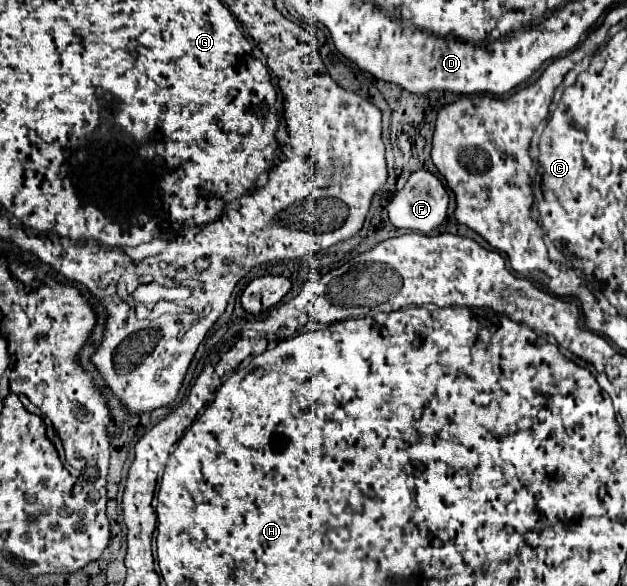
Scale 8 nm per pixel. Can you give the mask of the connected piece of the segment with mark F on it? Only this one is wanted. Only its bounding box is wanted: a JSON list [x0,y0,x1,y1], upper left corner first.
[388,171,448,233]

